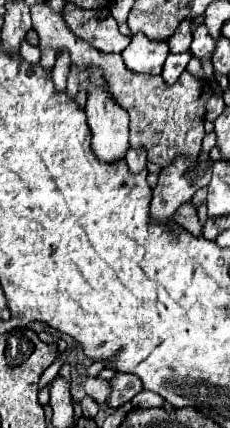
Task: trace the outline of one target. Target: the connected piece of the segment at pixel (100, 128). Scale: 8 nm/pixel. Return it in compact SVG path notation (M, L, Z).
M94 70L90 78L92 88L88 94L86 116L92 130L92 150L98 160L112 164L116 160L124 160L126 152L130 150L128 114L104 88L100 88L104 80L98 70Z

